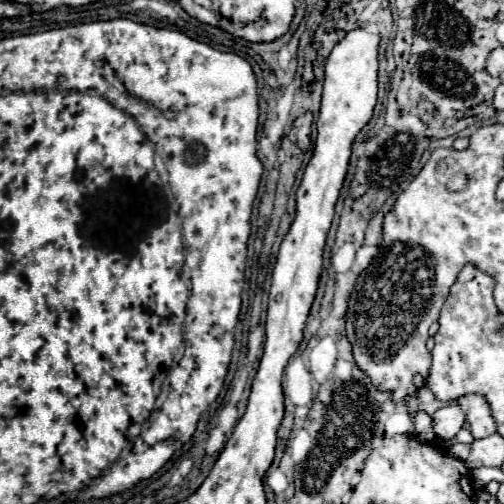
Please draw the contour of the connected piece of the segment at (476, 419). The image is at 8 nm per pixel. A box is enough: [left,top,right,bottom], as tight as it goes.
[467,395,495,439]

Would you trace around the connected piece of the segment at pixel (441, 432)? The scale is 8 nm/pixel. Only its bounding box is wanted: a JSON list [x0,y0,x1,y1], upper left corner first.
[433,403,465,439]

